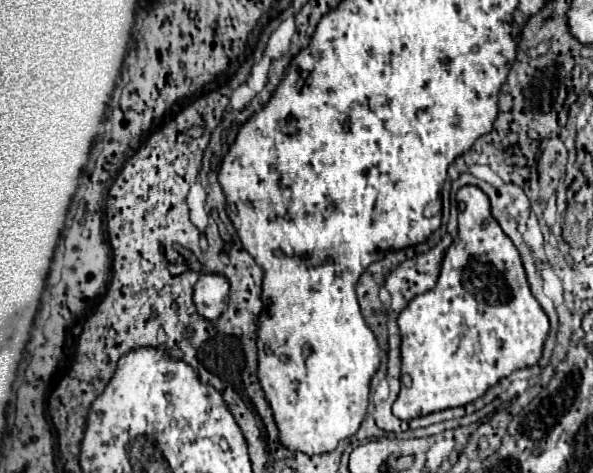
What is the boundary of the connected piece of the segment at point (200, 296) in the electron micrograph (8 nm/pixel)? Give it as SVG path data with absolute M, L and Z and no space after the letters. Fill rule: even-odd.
M202 274L194 286L196 312L206 320L218 320L226 296L228 296L228 280L224 276Z

